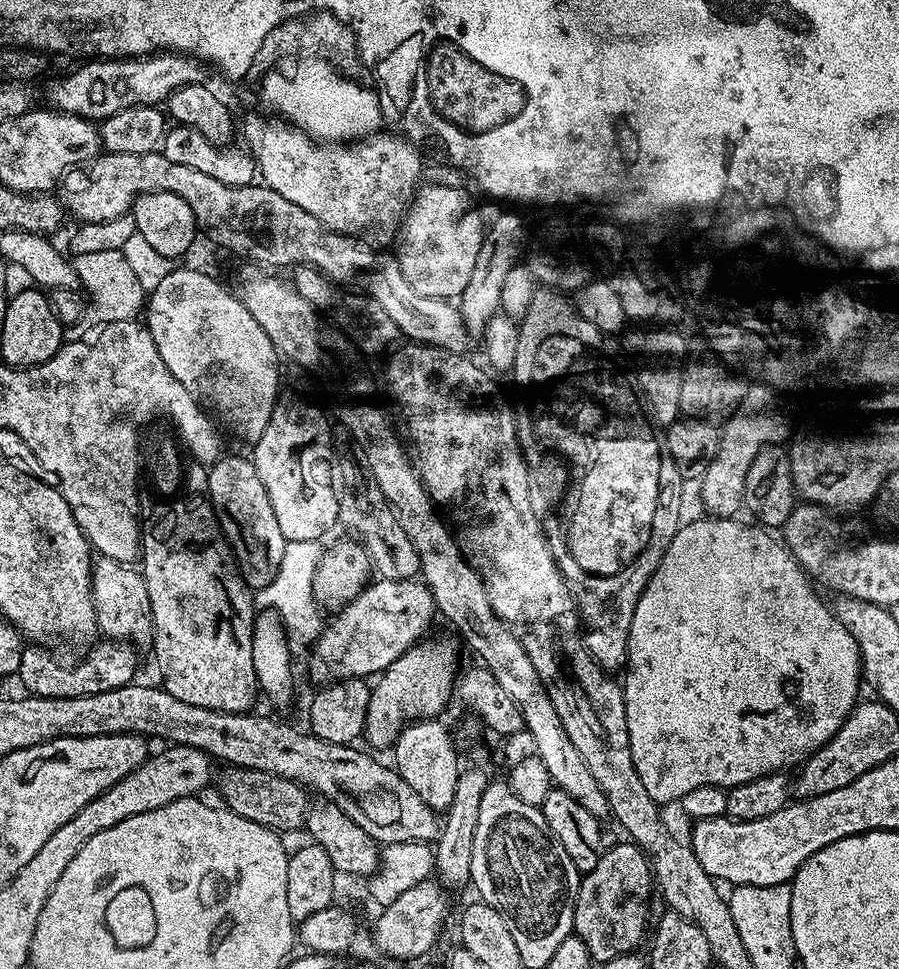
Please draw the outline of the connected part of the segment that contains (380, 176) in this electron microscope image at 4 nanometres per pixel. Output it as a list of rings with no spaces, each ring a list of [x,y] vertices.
[[[276,127],[271,128],[263,140],[254,144],[254,163],[263,187],[282,194],[286,202],[294,202],[294,206],[300,206],[302,210],[306,210],[306,214],[312,214],[330,231],[342,236],[353,236],[361,244],[384,250],[397,239],[400,225],[404,222],[404,213],[408,211],[412,197],[416,195],[421,183],[422,160],[411,147],[415,148],[403,136],[397,140],[359,141],[337,147],[311,145],[300,139],[298,130],[288,132],[285,128]]]

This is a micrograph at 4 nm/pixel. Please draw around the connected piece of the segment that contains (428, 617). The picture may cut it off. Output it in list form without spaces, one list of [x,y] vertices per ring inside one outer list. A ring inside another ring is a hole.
[[[373,579],[346,607],[339,609],[332,621],[323,625],[310,649],[312,672],[318,679],[335,682],[375,677],[412,647],[437,615],[432,591],[419,579]]]

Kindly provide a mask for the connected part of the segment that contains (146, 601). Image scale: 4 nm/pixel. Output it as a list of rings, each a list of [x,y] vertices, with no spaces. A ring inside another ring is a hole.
[[[102,555],[92,561],[92,606],[96,615],[96,627],[109,641],[127,642],[132,646],[151,645],[152,611],[150,598],[144,585],[144,577],[135,567],[119,564]]]

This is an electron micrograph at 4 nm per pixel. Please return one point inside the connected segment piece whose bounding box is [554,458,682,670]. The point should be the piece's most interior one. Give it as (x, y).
(606, 606)

